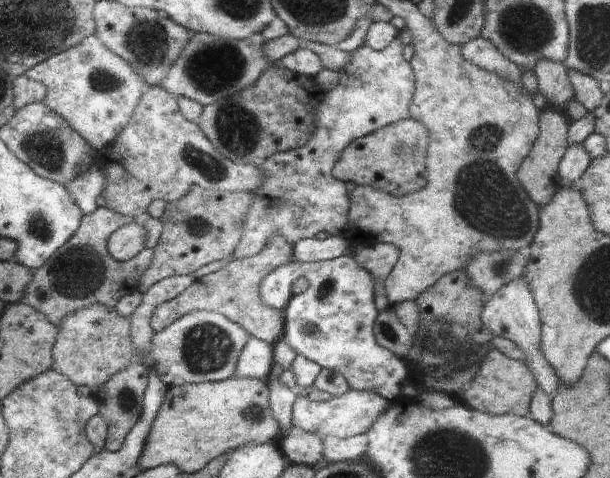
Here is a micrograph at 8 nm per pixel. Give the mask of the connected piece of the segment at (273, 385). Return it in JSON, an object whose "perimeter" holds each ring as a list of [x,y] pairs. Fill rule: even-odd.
{"perimeter":[[[277,371],[272,372],[266,380],[269,386],[271,410],[284,435],[293,427],[292,406],[297,395],[280,381]]]}

